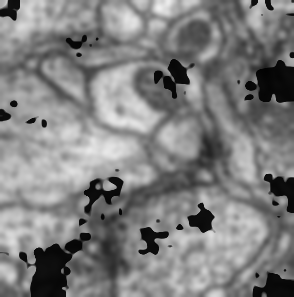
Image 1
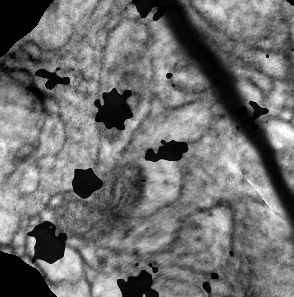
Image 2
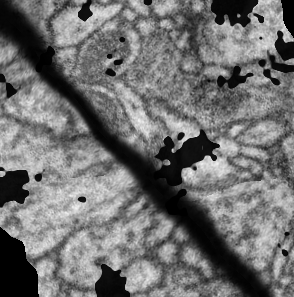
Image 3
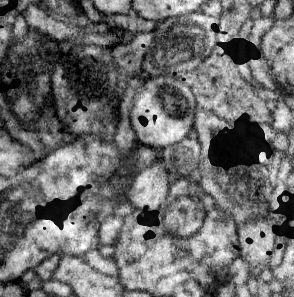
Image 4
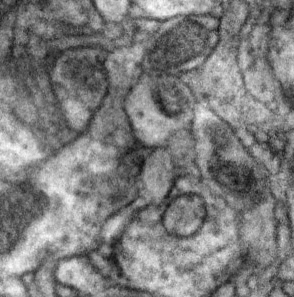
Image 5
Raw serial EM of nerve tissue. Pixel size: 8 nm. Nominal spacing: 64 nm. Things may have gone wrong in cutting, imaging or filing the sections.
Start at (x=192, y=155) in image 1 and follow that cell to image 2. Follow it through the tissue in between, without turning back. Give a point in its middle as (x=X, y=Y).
(x=186, y=123)

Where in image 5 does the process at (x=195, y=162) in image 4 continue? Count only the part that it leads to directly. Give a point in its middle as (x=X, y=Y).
(x=182, y=147)

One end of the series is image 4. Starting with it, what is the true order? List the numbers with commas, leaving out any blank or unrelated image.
4, 5, 2, 3, 1

